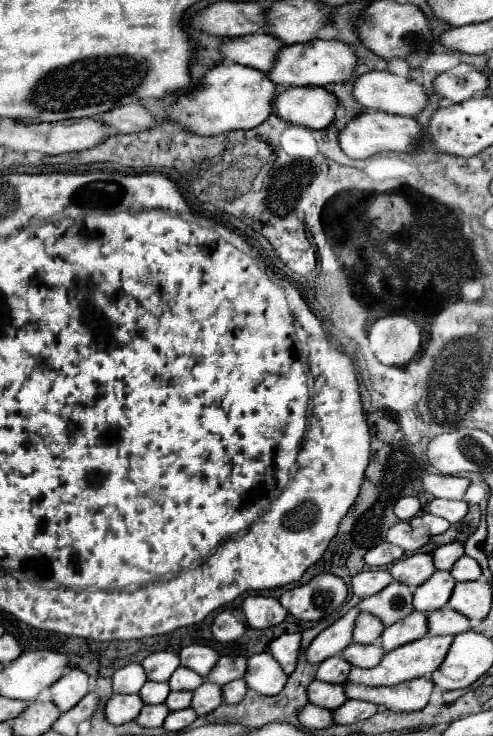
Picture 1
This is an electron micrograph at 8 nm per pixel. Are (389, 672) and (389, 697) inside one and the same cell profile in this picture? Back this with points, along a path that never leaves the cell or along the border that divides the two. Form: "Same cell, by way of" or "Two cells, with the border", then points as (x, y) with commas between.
Two cells, with the border (348, 681), (357, 684), (366, 684), (366, 687), (393, 687), (397, 684), (408, 682), (409, 680), (421, 679), (422, 677), (430, 677)

